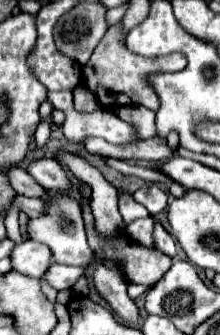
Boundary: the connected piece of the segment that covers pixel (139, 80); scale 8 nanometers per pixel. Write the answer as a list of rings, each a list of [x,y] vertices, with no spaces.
[[[120,24],[110,26],[106,36],[100,40],[100,44],[96,46],[92,58],[88,60],[88,64],[82,66],[82,74],[84,74],[84,84],[88,90],[92,90],[96,94],[96,98],[100,100],[100,104],[104,108],[114,108],[114,106],[126,106],[126,104],[142,104],[150,110],[158,110],[160,108],[160,100],[154,92],[154,88],[148,84],[148,76],[150,74],[160,74],[160,72],[178,72],[186,66],[186,60],[178,54],[168,54],[164,58],[144,58],[138,54],[128,52],[128,48],[122,44],[122,34],[120,34]]]

